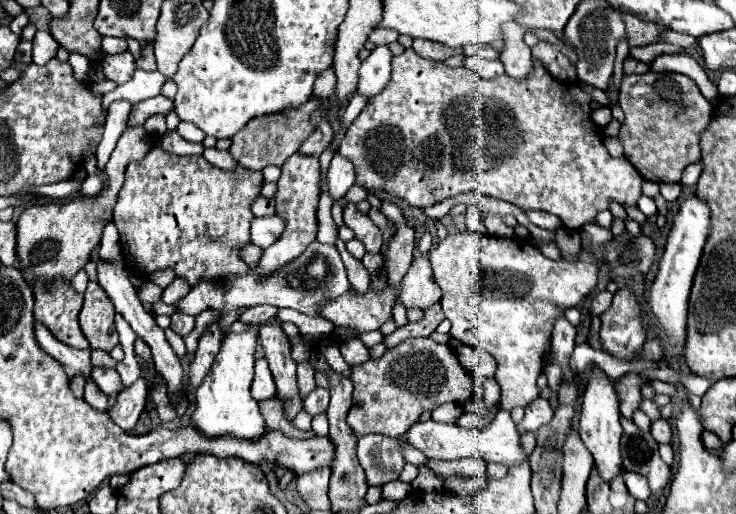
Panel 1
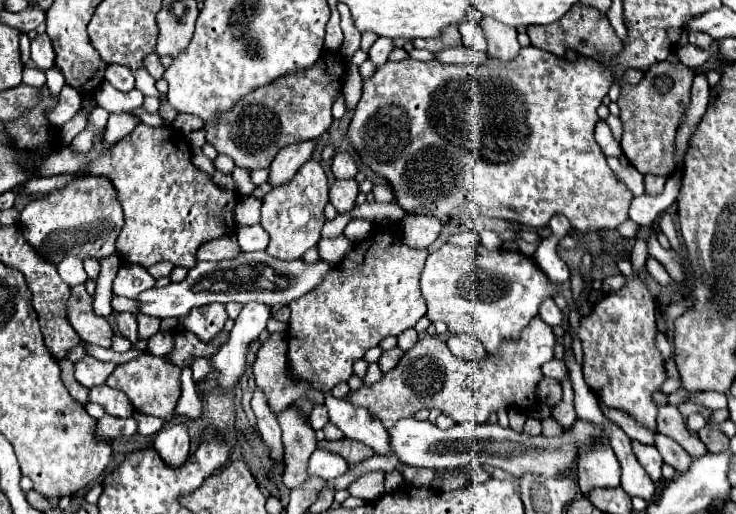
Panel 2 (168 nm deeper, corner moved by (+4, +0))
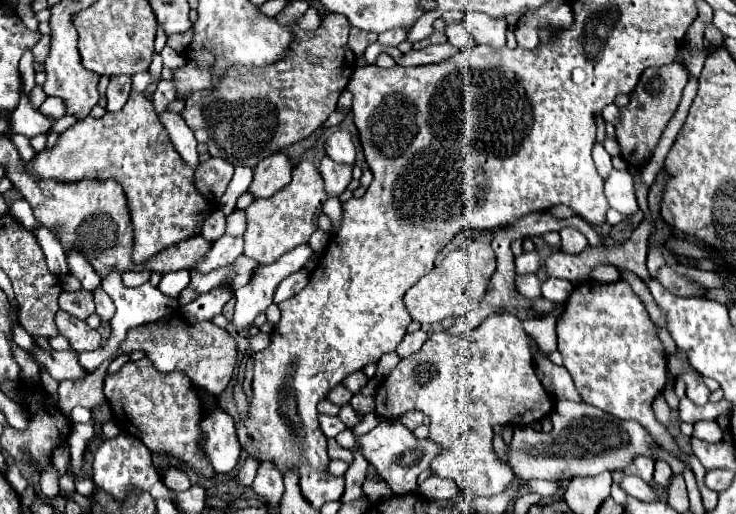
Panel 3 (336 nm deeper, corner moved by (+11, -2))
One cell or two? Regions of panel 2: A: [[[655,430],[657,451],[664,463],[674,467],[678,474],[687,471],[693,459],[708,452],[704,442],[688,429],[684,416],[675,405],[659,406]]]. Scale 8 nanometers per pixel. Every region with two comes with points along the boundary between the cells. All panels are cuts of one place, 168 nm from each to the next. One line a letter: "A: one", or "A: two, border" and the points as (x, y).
A: two, border (656, 432), (662, 432), (673, 438), (693, 458)

